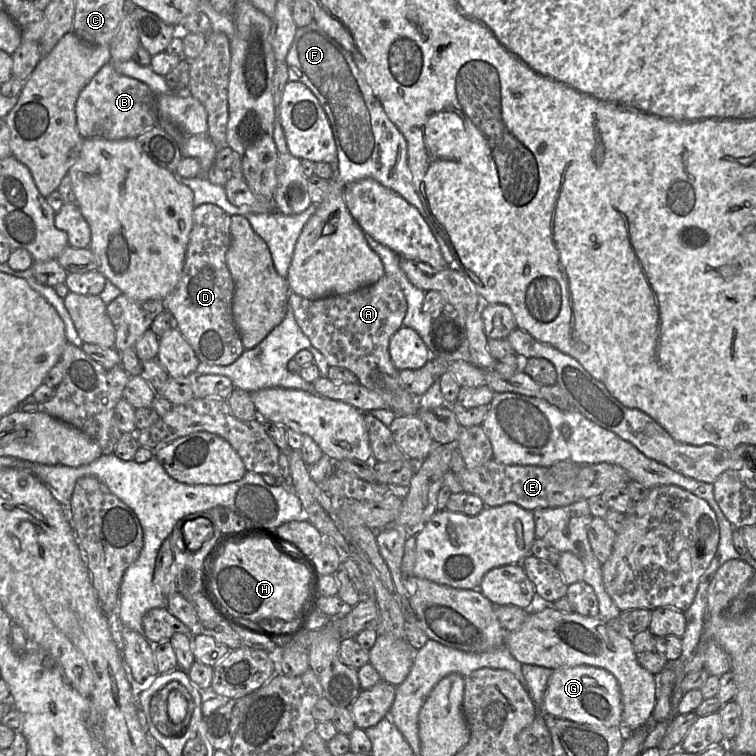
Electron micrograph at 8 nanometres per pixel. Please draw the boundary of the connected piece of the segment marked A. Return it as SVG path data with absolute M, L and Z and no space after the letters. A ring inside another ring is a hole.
M384 274L377 282L352 293L332 295L316 300L309 300L295 293L290 293L288 304L293 310L298 326L308 337L312 346L325 357L329 366L345 368L352 372L360 385L380 395L388 404L388 409L397 416L418 415L420 396L410 393L404 388L399 370L395 368L389 356L390 338L402 327L407 312L405 295L393 277Z

